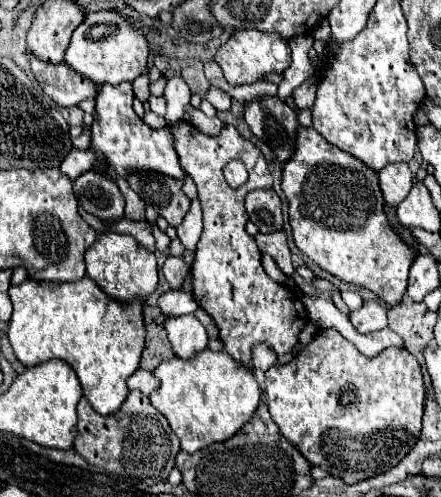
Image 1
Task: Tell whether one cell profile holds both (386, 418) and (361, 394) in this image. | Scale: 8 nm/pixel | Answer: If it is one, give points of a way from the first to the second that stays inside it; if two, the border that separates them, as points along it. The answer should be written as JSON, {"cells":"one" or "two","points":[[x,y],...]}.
{"cells":"one","points":[[375,411]]}

